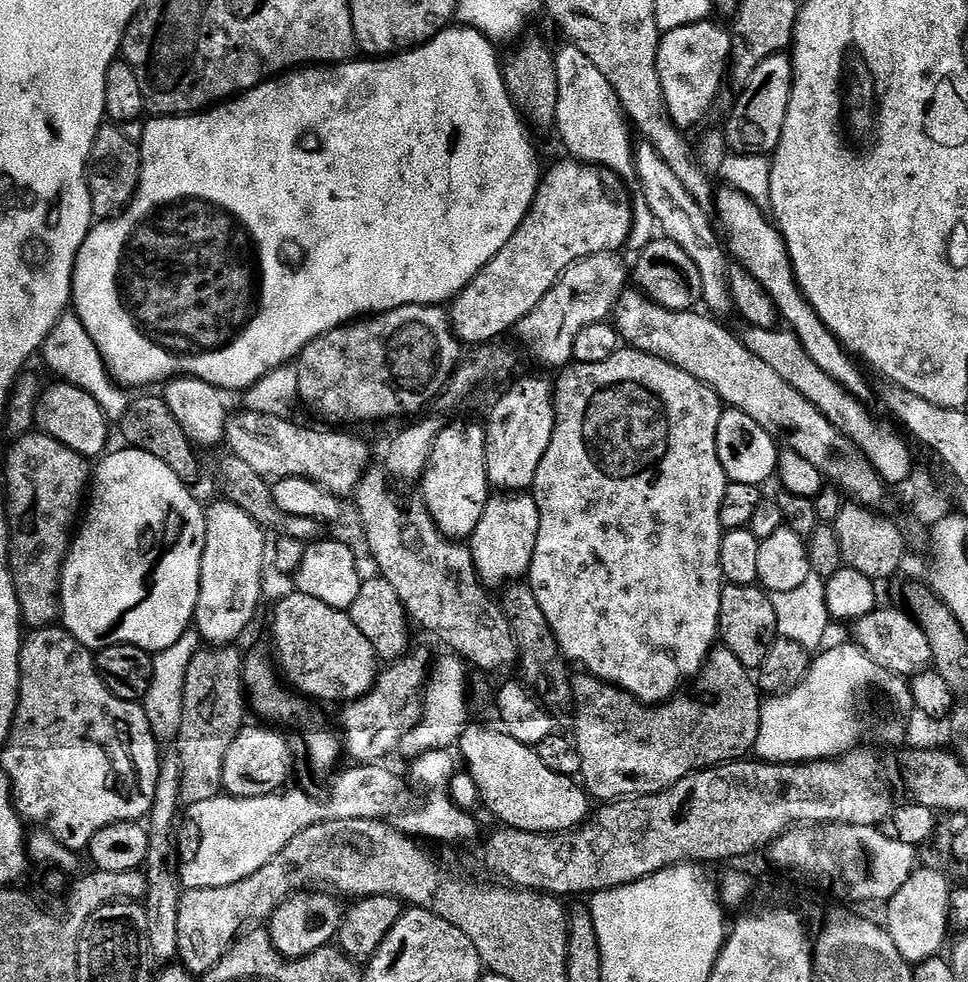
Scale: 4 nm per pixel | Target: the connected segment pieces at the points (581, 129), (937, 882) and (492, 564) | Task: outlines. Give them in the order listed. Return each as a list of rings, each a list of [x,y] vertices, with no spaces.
[[[574,46],[567,47],[560,53],[557,51],[554,56],[558,78],[556,124],[568,147],[567,155],[581,164],[590,164],[609,173],[612,171],[620,176],[631,177],[636,170],[634,139],[622,113],[620,100],[606,74],[602,74],[602,70],[598,70],[598,66],[594,66],[586,54]]]
[[[919,867],[906,886],[887,901],[885,925],[894,938],[898,952],[911,964],[919,964],[937,957],[950,933],[952,903],[950,884],[944,873],[936,868]]]
[[[508,494],[503,498],[489,499],[482,522],[470,538],[472,560],[483,583],[507,584],[520,582],[527,577],[532,566],[536,539],[540,529],[540,505],[532,494]]]

